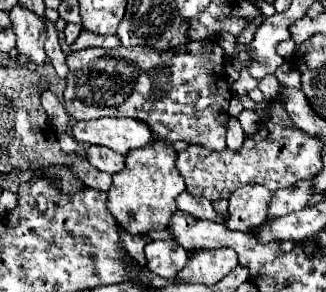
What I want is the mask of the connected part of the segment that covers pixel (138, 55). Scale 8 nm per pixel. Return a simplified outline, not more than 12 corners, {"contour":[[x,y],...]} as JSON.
{"contour":[[218,42],[66,56],[76,120],[226,148]]}

